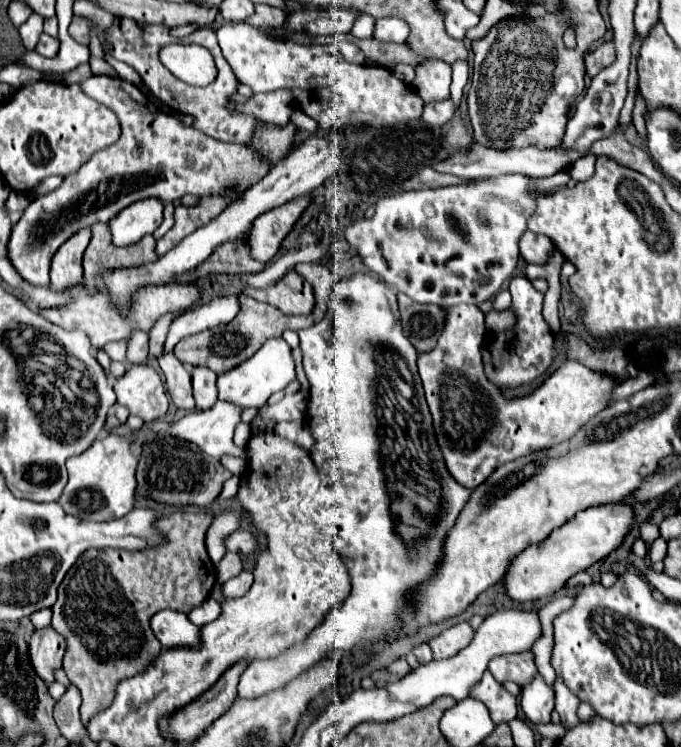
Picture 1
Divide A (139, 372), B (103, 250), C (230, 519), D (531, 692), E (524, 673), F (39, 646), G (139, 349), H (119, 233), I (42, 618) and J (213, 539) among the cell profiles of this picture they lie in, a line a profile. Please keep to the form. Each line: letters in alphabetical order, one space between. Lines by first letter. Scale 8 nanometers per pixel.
A
B
C J
D
E
F
G
H
I

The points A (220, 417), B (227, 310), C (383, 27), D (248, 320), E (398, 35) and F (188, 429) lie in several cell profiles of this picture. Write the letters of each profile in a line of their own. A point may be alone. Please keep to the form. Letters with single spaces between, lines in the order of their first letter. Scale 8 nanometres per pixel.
A F
B
C E
D

